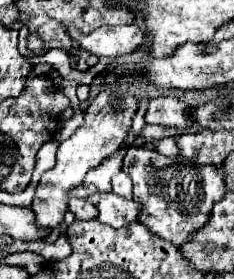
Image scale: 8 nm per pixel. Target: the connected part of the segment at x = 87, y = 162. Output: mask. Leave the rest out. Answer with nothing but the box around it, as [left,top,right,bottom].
[32,87,138,227]

